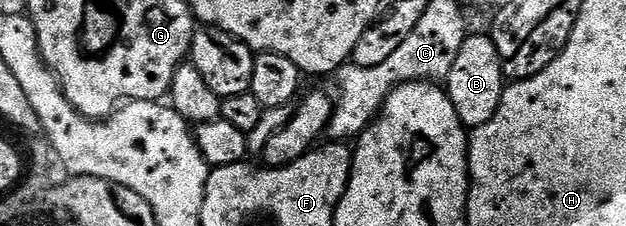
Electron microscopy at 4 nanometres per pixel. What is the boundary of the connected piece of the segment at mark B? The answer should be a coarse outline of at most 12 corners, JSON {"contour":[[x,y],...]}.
{"contour":[[467,34],[444,86],[467,129],[502,100],[500,53]]}

